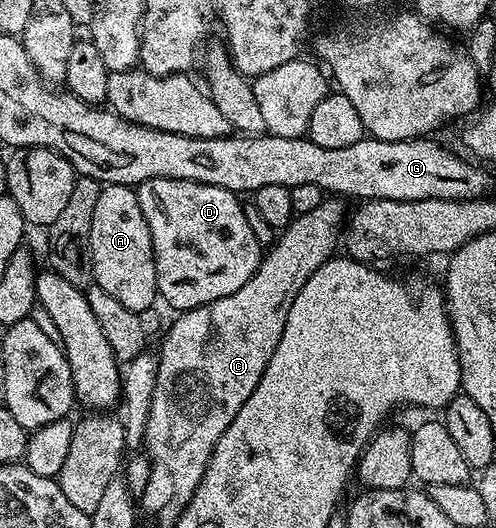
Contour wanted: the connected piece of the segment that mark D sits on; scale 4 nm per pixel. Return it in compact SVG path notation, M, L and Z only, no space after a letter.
M149 178L137 186L137 191L141 202L141 214L145 214L145 222L149 226L149 234L153 242L159 295L165 298L165 302L169 302L169 306L173 306L179 312L188 312L190 308L208 304L217 298L225 298L225 294L233 294L235 291L241 290L241 286L245 286L245 282L249 282L249 278L253 278L253 274L259 269L259 263L263 261L265 249L259 245L253 229L249 227L249 218L245 218L243 209L244 201L236 193L225 190L221 186L209 186L201 182L189 182L177 178Z

